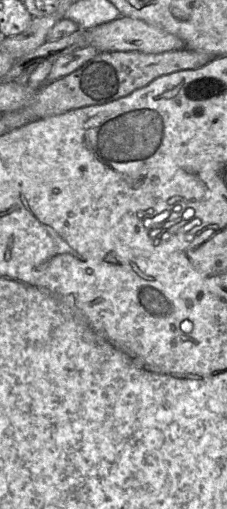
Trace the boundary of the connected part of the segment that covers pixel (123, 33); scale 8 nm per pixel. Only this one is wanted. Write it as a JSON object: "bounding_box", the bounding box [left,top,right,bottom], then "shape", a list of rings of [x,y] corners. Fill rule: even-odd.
{"bounding_box":[86,16,186,54],"shape":[[[120,16],[86,30],[89,46],[99,52],[138,51],[158,54],[186,48],[179,37],[143,20]]]}

